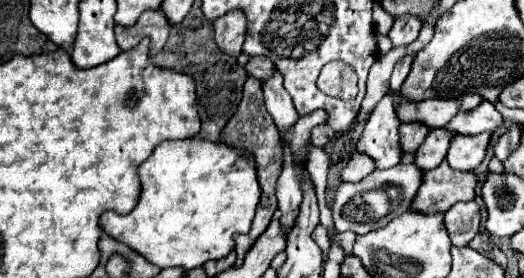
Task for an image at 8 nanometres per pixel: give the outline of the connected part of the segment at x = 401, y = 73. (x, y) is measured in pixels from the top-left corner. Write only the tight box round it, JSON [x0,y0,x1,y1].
[390,55,412,91]

